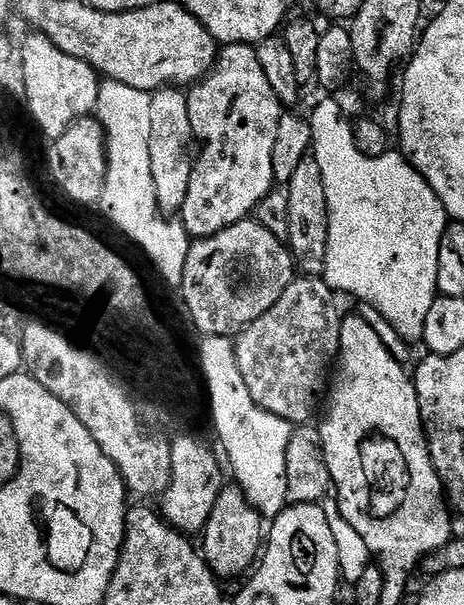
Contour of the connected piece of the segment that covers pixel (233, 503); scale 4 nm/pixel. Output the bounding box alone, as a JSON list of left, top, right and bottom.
[201,484,265,575]

